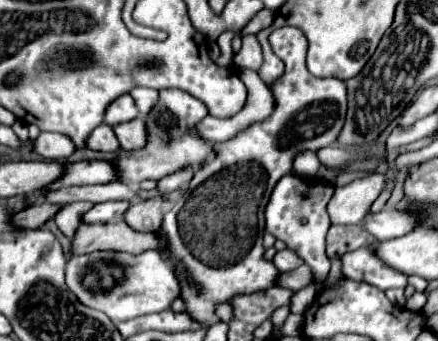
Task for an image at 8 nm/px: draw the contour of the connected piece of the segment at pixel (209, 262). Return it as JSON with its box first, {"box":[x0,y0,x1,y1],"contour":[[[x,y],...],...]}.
{"box":[163,27,347,325],"contour":[[[281,27],[275,29],[269,36],[269,42],[274,53],[281,58],[285,65],[285,71],[275,83],[269,83],[271,91],[275,91],[275,111],[271,113],[271,119],[265,119],[263,123],[255,123],[255,127],[249,127],[247,131],[239,131],[231,143],[215,143],[215,157],[199,171],[195,171],[187,201],[181,207],[181,211],[175,215],[175,209],[171,209],[163,217],[163,227],[169,245],[171,245],[171,265],[183,265],[185,277],[179,281],[181,285],[181,299],[185,303],[185,309],[191,317],[199,319],[199,323],[215,325],[219,317],[215,315],[217,305],[231,303],[235,295],[249,295],[257,291],[267,291],[275,285],[275,279],[279,279],[279,269],[273,265],[273,261],[265,261],[265,247],[263,247],[263,231],[265,231],[265,219],[263,211],[269,203],[271,191],[277,185],[277,181],[291,173],[291,163],[301,151],[319,151],[323,147],[329,147],[335,143],[347,113],[347,89],[345,83],[339,79],[319,79],[313,77],[305,67],[305,35],[295,27]]]}

